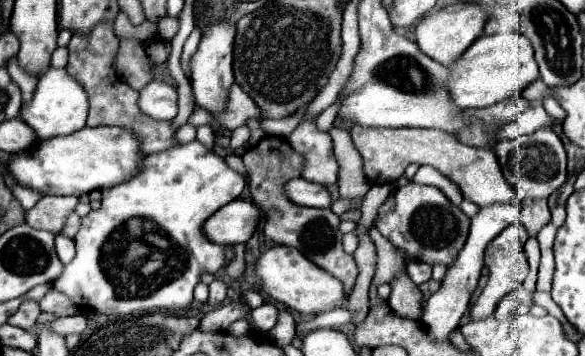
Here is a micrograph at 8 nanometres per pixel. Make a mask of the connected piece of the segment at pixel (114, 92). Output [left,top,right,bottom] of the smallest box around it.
[66,23,174,155]

